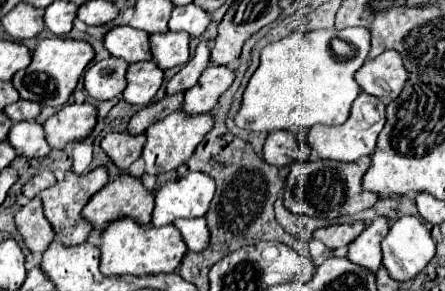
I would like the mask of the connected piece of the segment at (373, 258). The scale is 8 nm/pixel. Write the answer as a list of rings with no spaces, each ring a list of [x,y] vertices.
[[[378,216],[368,224],[368,228],[348,246],[348,258],[372,272],[376,272],[382,264],[382,240],[390,230],[390,220],[386,216]]]

